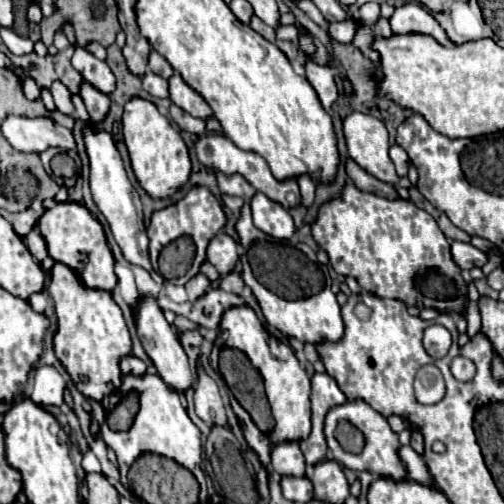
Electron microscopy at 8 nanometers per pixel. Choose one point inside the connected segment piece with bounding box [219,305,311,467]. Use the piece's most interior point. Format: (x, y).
(287, 386)

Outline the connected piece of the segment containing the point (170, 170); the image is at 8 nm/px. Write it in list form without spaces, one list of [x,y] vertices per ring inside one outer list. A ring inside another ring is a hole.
[[[133,97],[125,105],[123,113],[123,139],[129,149],[133,173],[139,185],[153,197],[153,199],[167,199],[177,193],[191,175],[191,159],[189,151],[175,127],[157,111],[151,101],[141,97]]]

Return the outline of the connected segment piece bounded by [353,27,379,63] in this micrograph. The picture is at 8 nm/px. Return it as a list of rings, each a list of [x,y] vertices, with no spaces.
[[[361,27],[361,29],[357,31],[357,35],[355,35],[353,43],[355,43],[355,47],[359,47],[359,49],[361,49],[361,53],[363,53],[367,59],[371,59],[371,61],[375,61],[375,63],[379,61],[379,53],[371,49],[373,35],[371,35],[369,27]]]

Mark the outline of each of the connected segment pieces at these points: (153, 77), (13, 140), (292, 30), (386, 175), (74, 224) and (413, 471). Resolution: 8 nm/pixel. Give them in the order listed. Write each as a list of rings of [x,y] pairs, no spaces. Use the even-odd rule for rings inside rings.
[[[147,71],[147,73],[143,75],[143,89],[145,89],[149,95],[153,95],[153,97],[161,97],[161,99],[169,97],[167,79],[159,77],[159,75],[153,73],[153,71]]]
[[[10,115],[4,119],[1,131],[11,147],[23,153],[43,153],[47,147],[75,147],[71,131],[47,117],[27,119]]]
[[[295,25],[280,26],[276,30],[276,37],[281,40],[289,40],[296,42],[298,40],[299,32]]]
[[[355,111],[343,119],[343,135],[349,157],[359,167],[385,183],[399,183],[395,167],[389,159],[387,127],[381,119]]]
[[[57,203],[53,209],[45,211],[43,217],[39,219],[39,231],[47,241],[49,257],[53,257],[57,263],[65,263],[67,267],[71,267],[85,287],[103,291],[115,289],[117,285],[117,275],[113,271],[115,259],[107,245],[105,231],[101,223],[83,205]]]
[[[399,447],[399,459],[403,461],[405,465],[405,471],[407,471],[407,479],[411,481],[419,481],[419,483],[433,483],[423,459],[411,449],[411,447]]]

